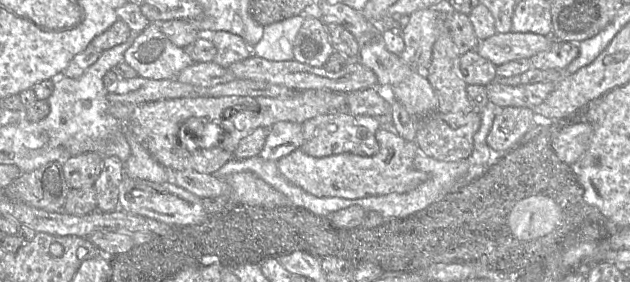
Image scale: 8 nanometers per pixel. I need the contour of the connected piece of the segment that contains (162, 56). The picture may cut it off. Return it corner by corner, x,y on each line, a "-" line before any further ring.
151,22
125,51
124,62
135,69
138,76
154,80
176,79
183,69
194,63
183,48
174,45

